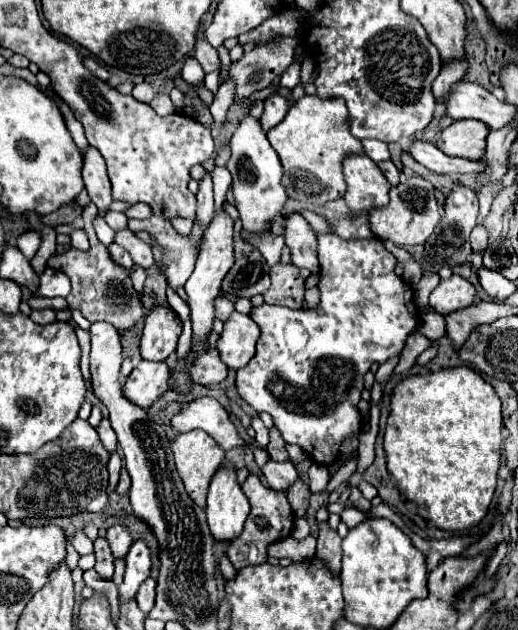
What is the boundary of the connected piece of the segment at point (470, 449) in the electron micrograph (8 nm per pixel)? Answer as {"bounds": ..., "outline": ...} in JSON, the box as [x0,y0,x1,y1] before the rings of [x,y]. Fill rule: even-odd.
{"bounds":[384,365,502,531],"outline":[[[462,365],[462,367],[454,367],[454,369],[442,369],[436,373],[428,373],[428,375],[410,375],[404,381],[400,381],[392,393],[390,399],[390,417],[388,417],[388,425],[386,425],[386,433],[384,433],[384,451],[386,451],[386,461],[388,461],[388,471],[390,475],[398,481],[398,489],[400,493],[414,505],[418,505],[418,515],[426,521],[434,521],[438,529],[444,531],[464,531],[470,527],[476,527],[484,515],[488,513],[494,489],[496,489],[496,477],[498,477],[498,467],[500,467],[500,449],[502,449],[502,413],[500,413],[500,401],[498,395],[494,393],[492,385],[486,383],[482,379],[482,375],[478,375],[474,369]]]}

